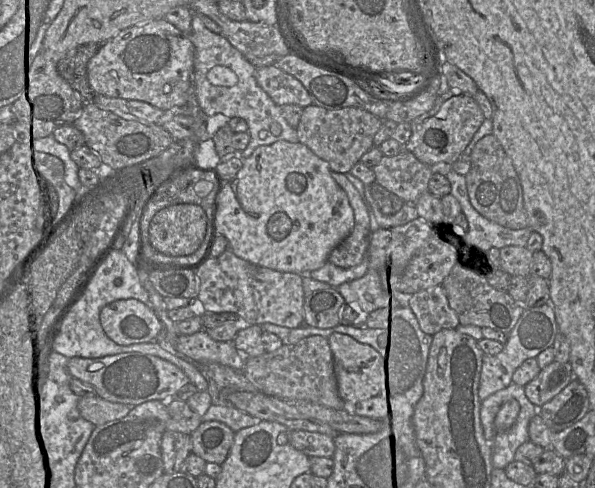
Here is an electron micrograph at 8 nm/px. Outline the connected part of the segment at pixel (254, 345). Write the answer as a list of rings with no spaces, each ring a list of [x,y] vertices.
[[[254,324],[238,330],[232,343],[244,357],[254,357],[278,349],[282,340],[262,326]]]

